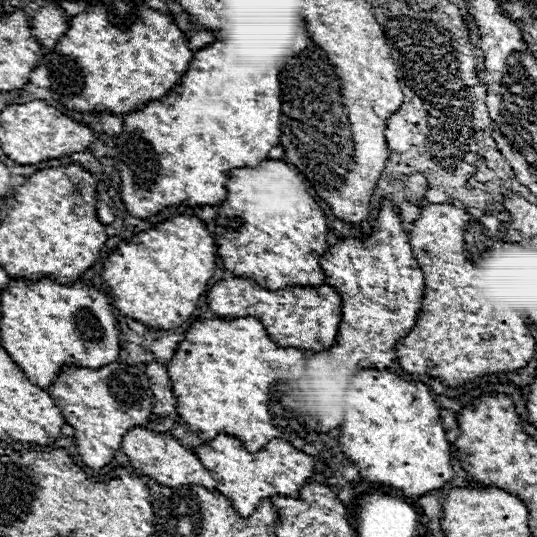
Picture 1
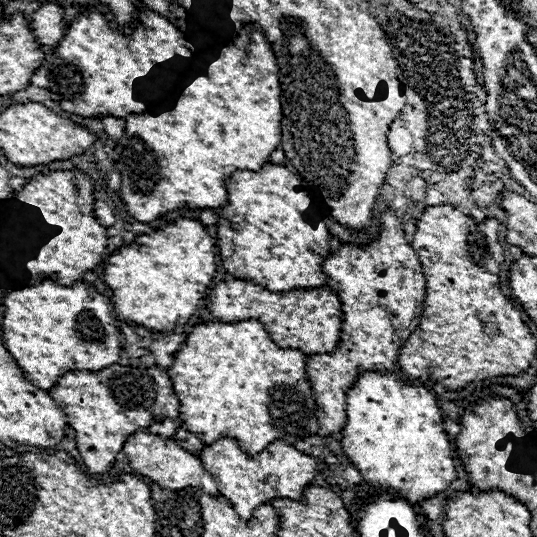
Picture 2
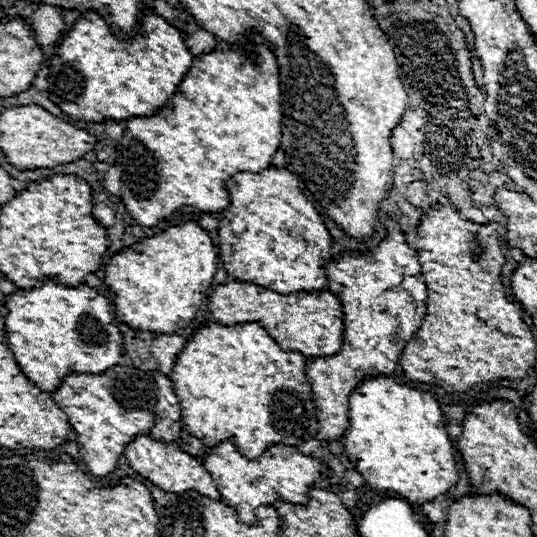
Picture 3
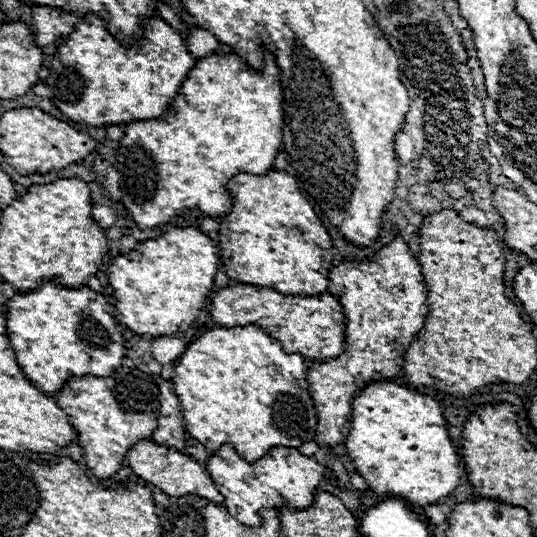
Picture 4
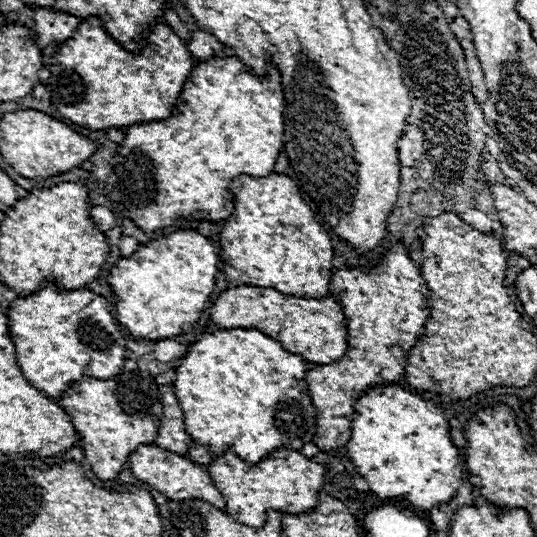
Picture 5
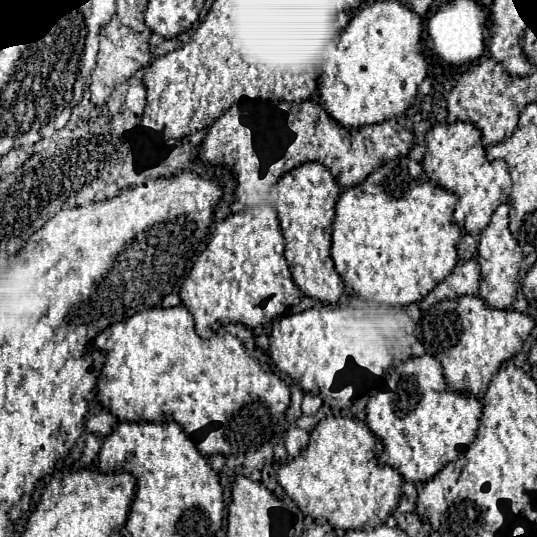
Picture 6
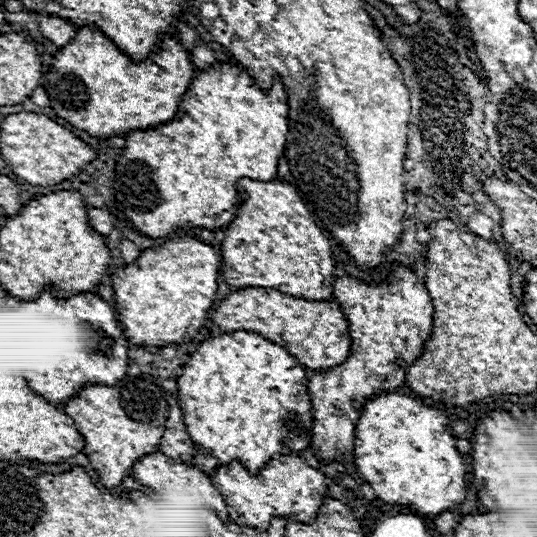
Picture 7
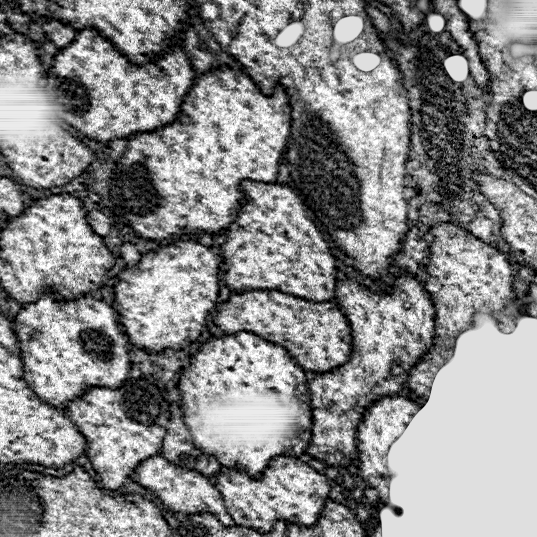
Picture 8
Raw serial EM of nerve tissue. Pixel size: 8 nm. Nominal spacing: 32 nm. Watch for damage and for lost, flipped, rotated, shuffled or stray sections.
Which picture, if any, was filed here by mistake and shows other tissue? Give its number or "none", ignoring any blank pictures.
none

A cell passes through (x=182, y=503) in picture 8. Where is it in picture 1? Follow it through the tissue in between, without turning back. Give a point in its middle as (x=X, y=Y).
(x=159, y=455)

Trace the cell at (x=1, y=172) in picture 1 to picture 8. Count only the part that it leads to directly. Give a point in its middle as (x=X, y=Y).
(x=3, y=196)

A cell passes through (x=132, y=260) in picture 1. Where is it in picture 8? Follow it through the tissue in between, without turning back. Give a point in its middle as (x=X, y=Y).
(x=165, y=303)

